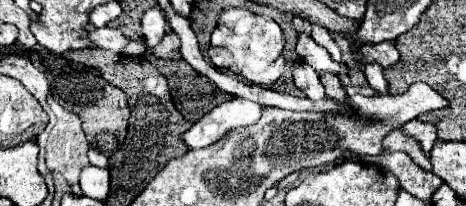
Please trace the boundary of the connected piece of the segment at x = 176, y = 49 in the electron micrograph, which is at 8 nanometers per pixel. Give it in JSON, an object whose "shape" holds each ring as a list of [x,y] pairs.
{"shape":[[[170,30],[170,32],[166,32],[166,36],[162,38],[160,44],[156,44],[156,46],[152,46],[152,48],[146,46],[144,54],[146,54],[146,52],[152,52],[156,58],[180,60],[180,58],[182,58],[182,54],[180,54],[180,38],[176,36],[174,30]]]}

